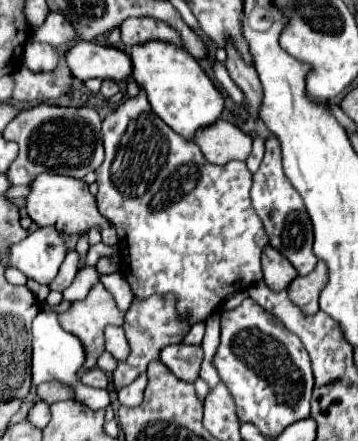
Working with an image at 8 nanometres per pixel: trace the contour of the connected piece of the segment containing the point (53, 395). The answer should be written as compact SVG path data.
M50 381L50 383L42 383L36 387L36 395L40 401L44 403L54 403L54 401L60 401L60 399L72 399L72 389L58 383L58 381Z

